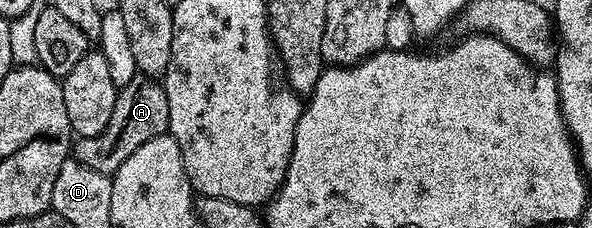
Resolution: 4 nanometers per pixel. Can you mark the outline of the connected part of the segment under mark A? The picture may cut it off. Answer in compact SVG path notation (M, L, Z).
M137 75L129 79L127 85L118 90L113 107L113 115L109 115L109 123L105 131L92 137L81 137L74 142L74 160L85 163L85 167L93 167L93 171L101 171L114 175L141 147L141 143L149 143L149 139L162 137L169 130L169 99L165 95L162 84L154 77Z

